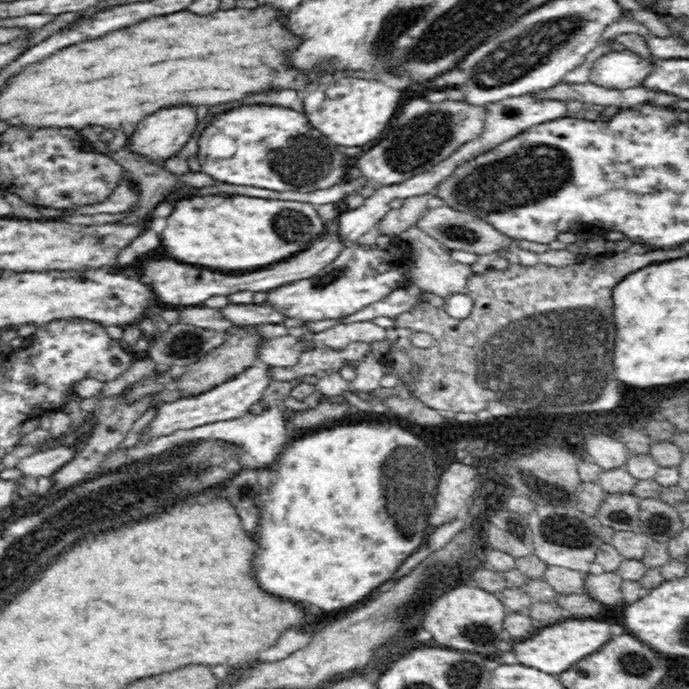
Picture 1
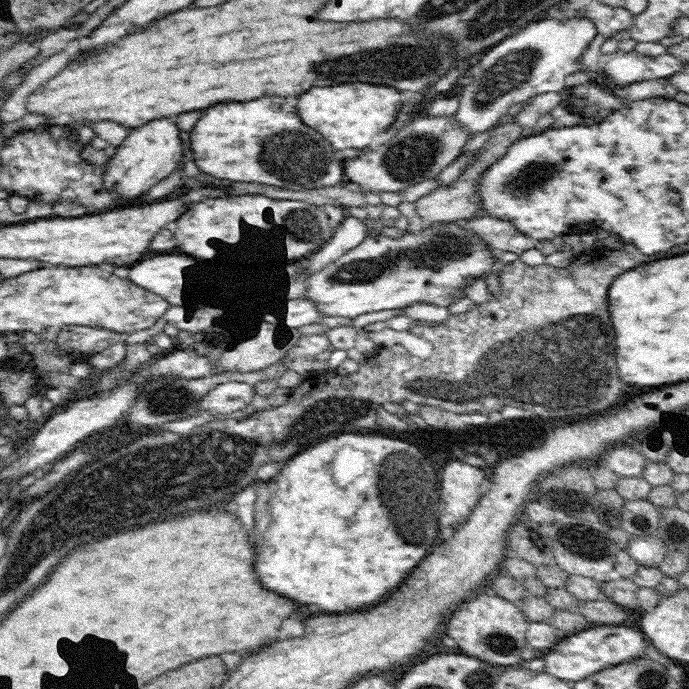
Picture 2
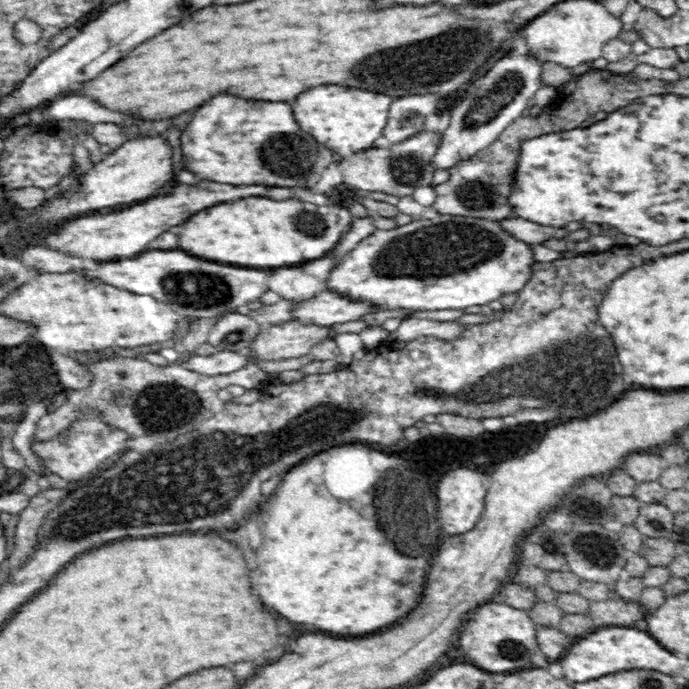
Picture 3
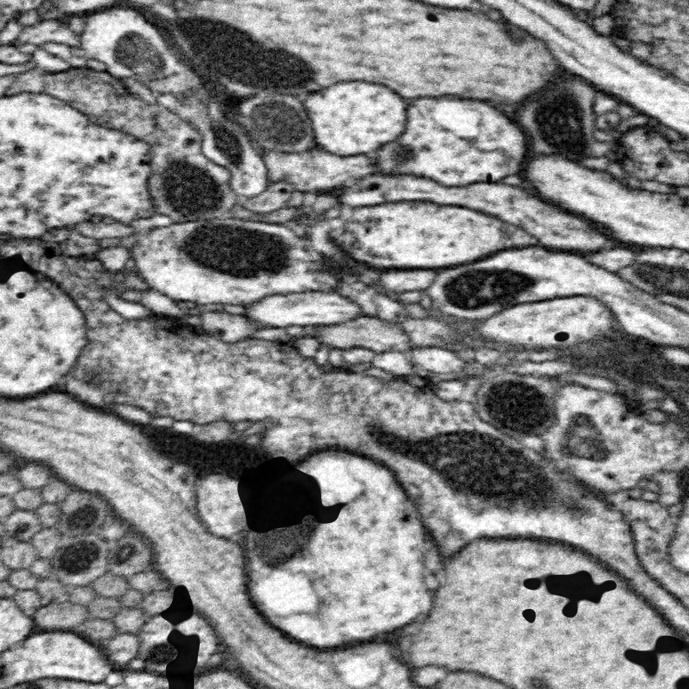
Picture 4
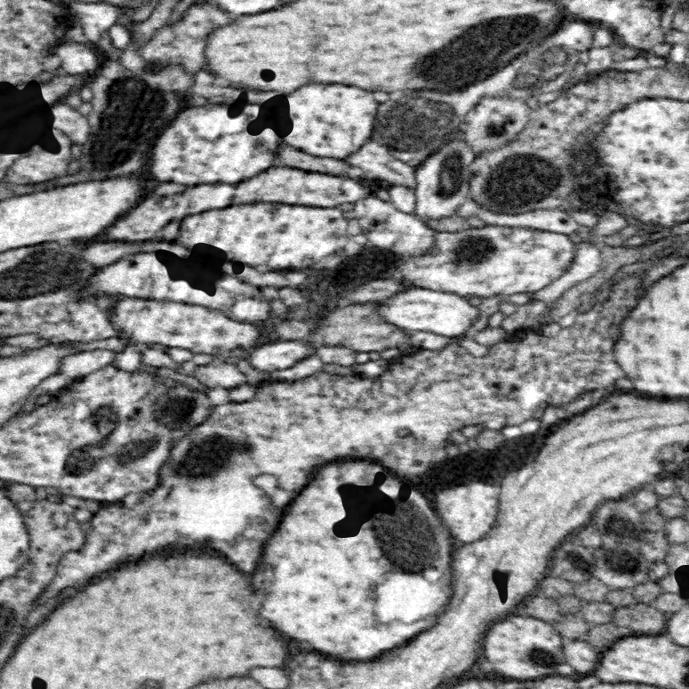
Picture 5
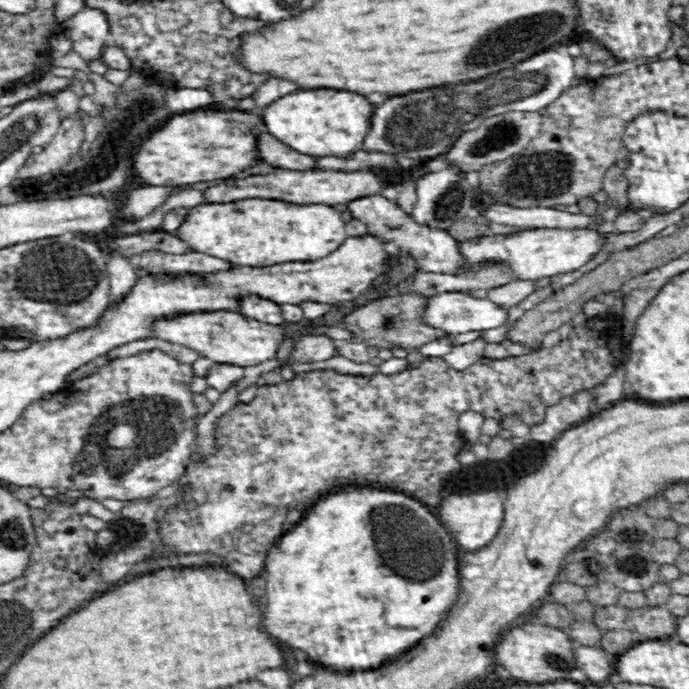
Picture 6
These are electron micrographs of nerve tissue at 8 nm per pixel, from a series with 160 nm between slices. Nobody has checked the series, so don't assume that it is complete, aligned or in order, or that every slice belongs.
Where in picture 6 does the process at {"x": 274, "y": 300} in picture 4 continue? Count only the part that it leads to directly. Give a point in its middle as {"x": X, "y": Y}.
{"x": 455, "y": 312}

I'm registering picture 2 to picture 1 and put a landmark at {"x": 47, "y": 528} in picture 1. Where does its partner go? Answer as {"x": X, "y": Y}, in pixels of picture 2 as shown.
{"x": 49, "y": 520}

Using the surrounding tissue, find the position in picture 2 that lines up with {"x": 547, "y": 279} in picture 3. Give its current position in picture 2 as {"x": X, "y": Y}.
{"x": 546, "y": 283}

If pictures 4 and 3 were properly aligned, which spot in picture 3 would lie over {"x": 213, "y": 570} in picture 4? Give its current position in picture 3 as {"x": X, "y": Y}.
{"x": 475, "y": 570}

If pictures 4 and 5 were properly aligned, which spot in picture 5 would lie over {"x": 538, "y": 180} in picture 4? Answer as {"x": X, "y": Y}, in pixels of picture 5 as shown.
{"x": 150, "y": 180}

